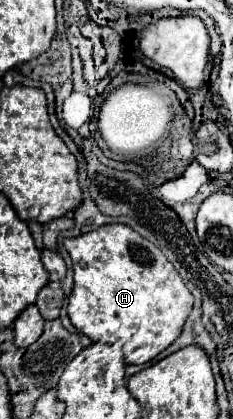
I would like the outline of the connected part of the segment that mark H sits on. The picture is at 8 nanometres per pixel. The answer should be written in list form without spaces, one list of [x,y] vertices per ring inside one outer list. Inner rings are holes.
[[[107,224],[77,238],[65,238],[63,246],[73,260],[75,278],[67,304],[67,314],[79,332],[87,334],[93,342],[121,348],[123,360],[130,358],[132,364],[136,365],[155,358],[179,336],[183,320],[187,320],[189,316],[193,296],[183,284],[179,272],[155,244],[151,244],[125,224]]]

